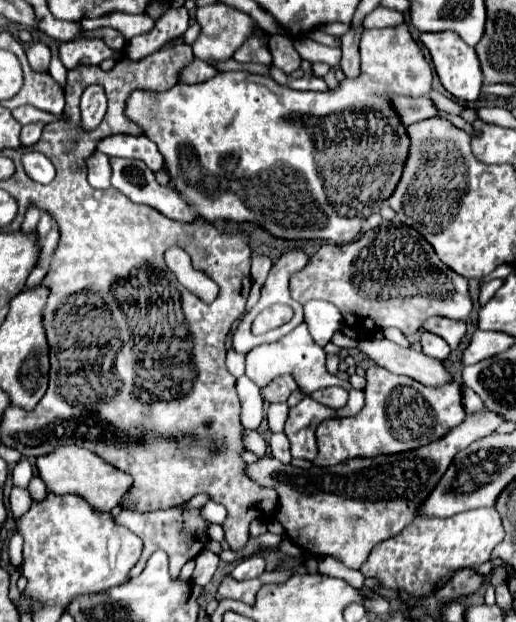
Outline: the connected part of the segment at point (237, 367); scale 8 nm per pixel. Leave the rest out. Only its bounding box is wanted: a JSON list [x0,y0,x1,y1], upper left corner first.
[227,351,245,377]

